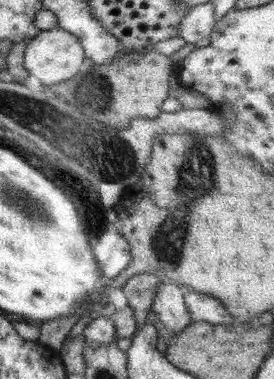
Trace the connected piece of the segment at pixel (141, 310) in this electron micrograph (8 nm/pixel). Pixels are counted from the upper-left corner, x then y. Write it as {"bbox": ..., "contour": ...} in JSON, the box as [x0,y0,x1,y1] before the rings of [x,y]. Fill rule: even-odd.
{"bbox":[123,273,163,337],"contour":[[[144,273],[133,276],[123,287],[123,292],[128,299],[129,306],[134,310],[134,321],[136,322],[136,331],[134,331],[131,337],[136,336],[136,333],[147,321],[148,312],[153,304],[155,289],[158,285],[162,285],[162,282],[163,280],[158,278],[158,276]]]}

